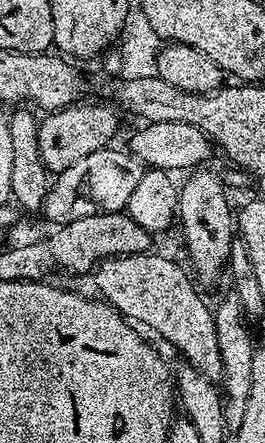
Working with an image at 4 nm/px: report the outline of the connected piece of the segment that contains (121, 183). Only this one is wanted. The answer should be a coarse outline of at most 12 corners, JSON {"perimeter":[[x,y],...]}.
{"perimeter":[[91,152],[57,174],[43,216],[64,226],[125,210],[146,167]]}

